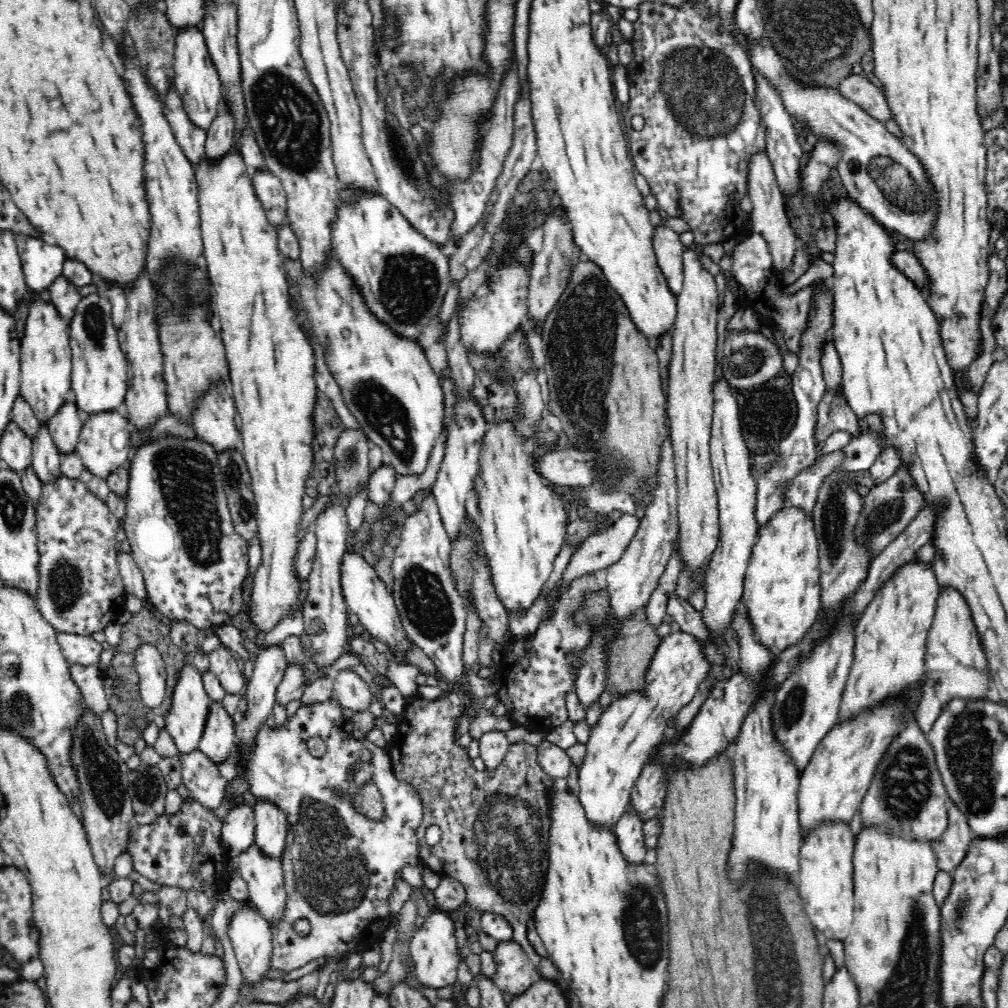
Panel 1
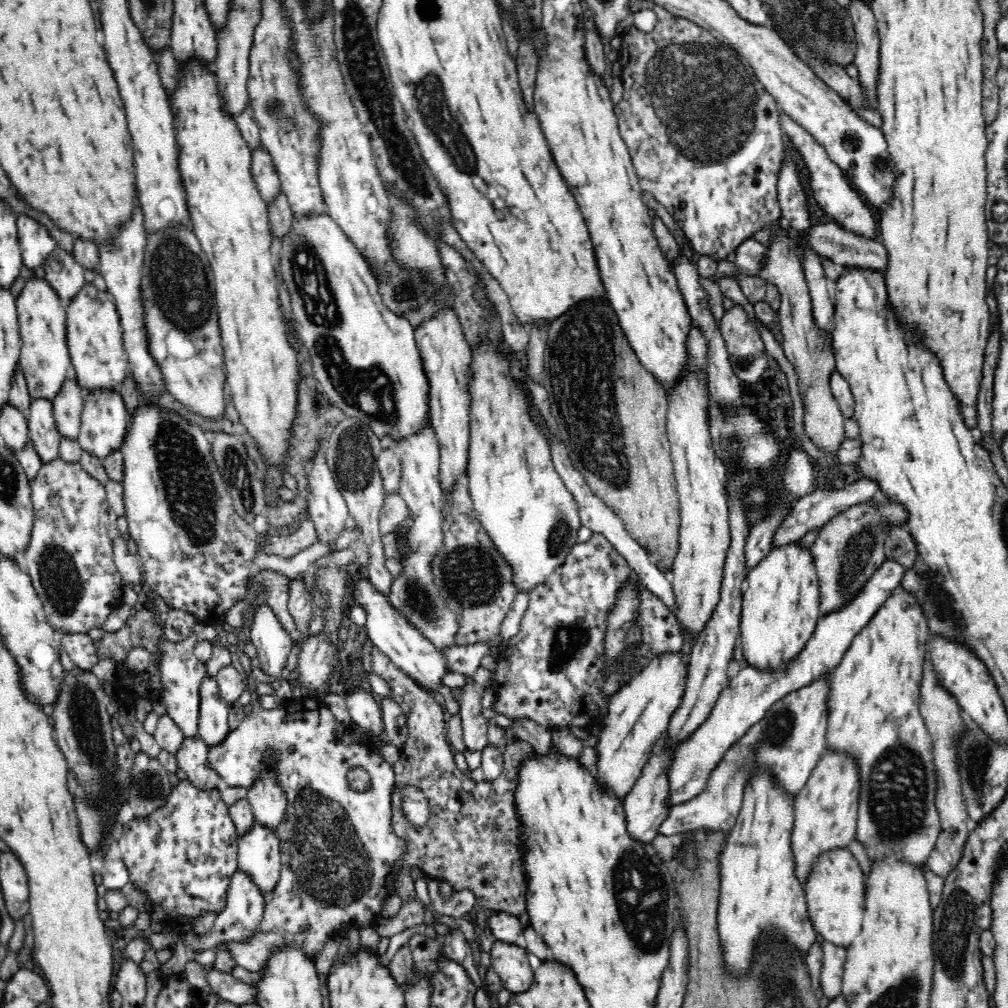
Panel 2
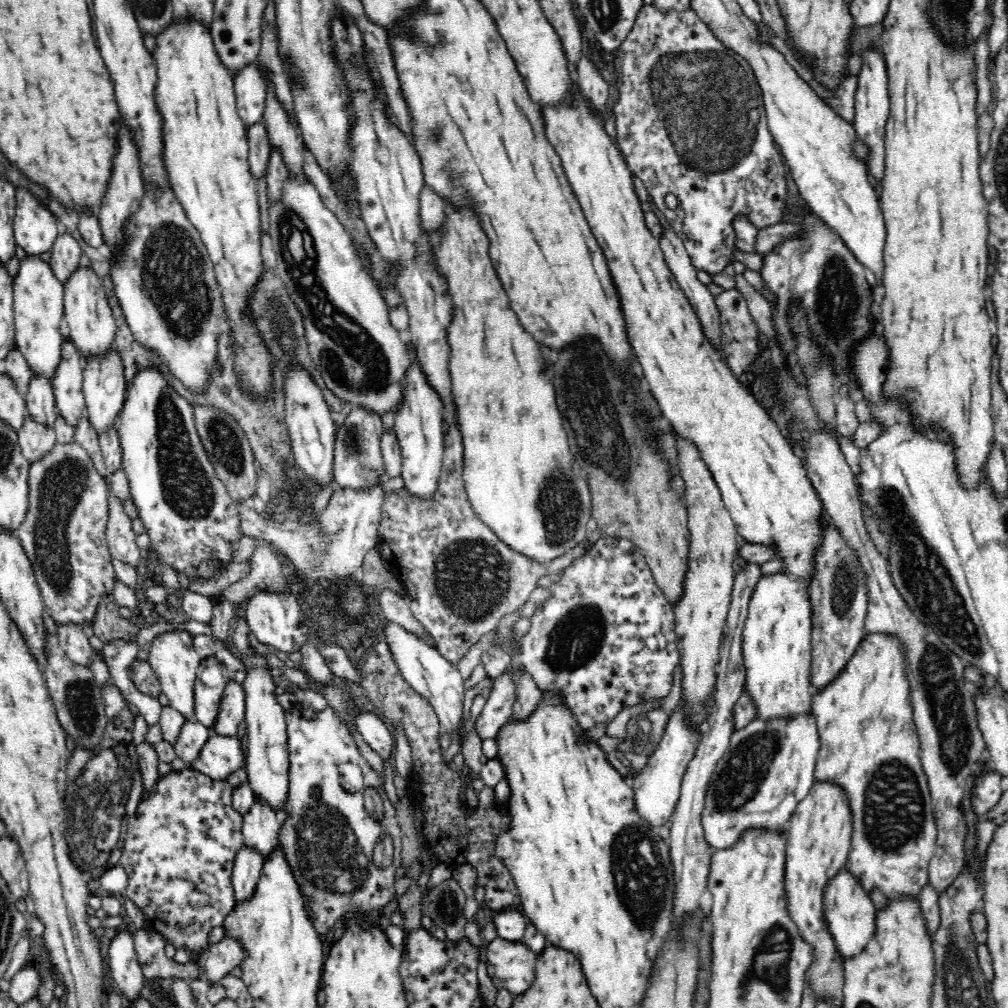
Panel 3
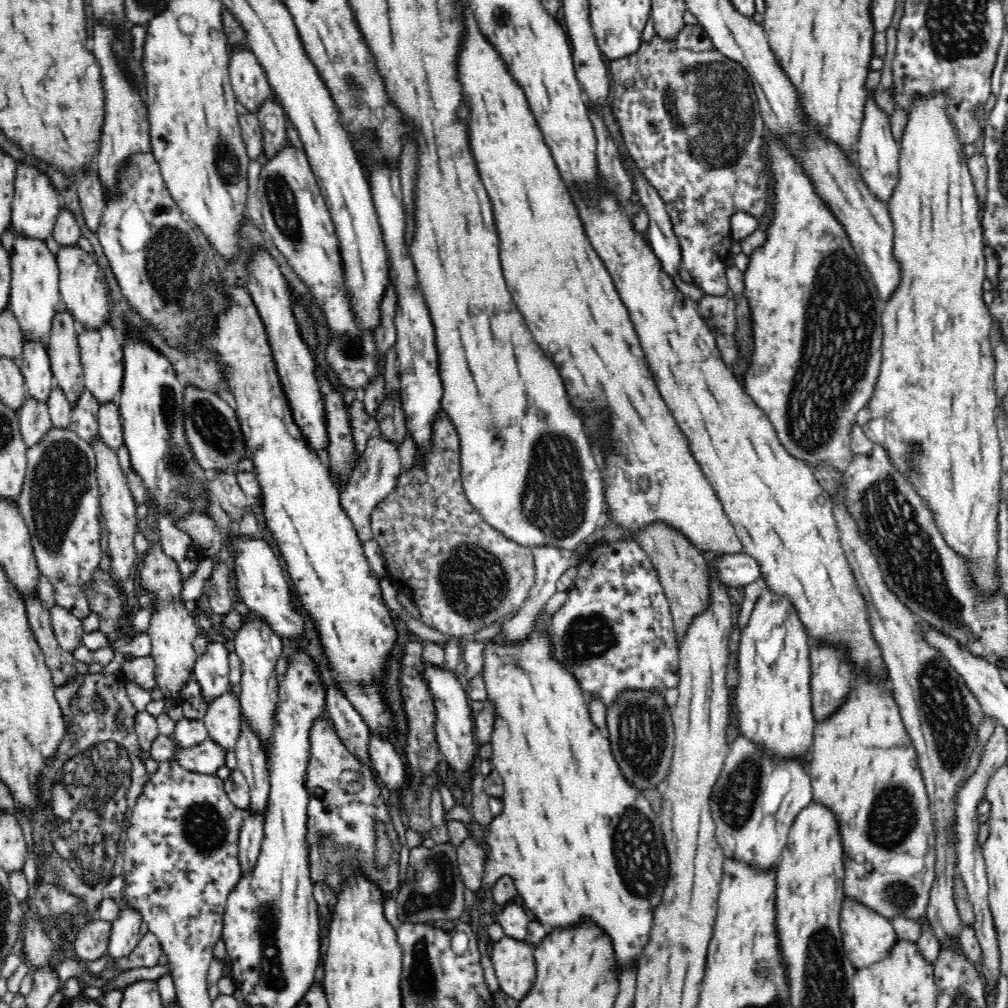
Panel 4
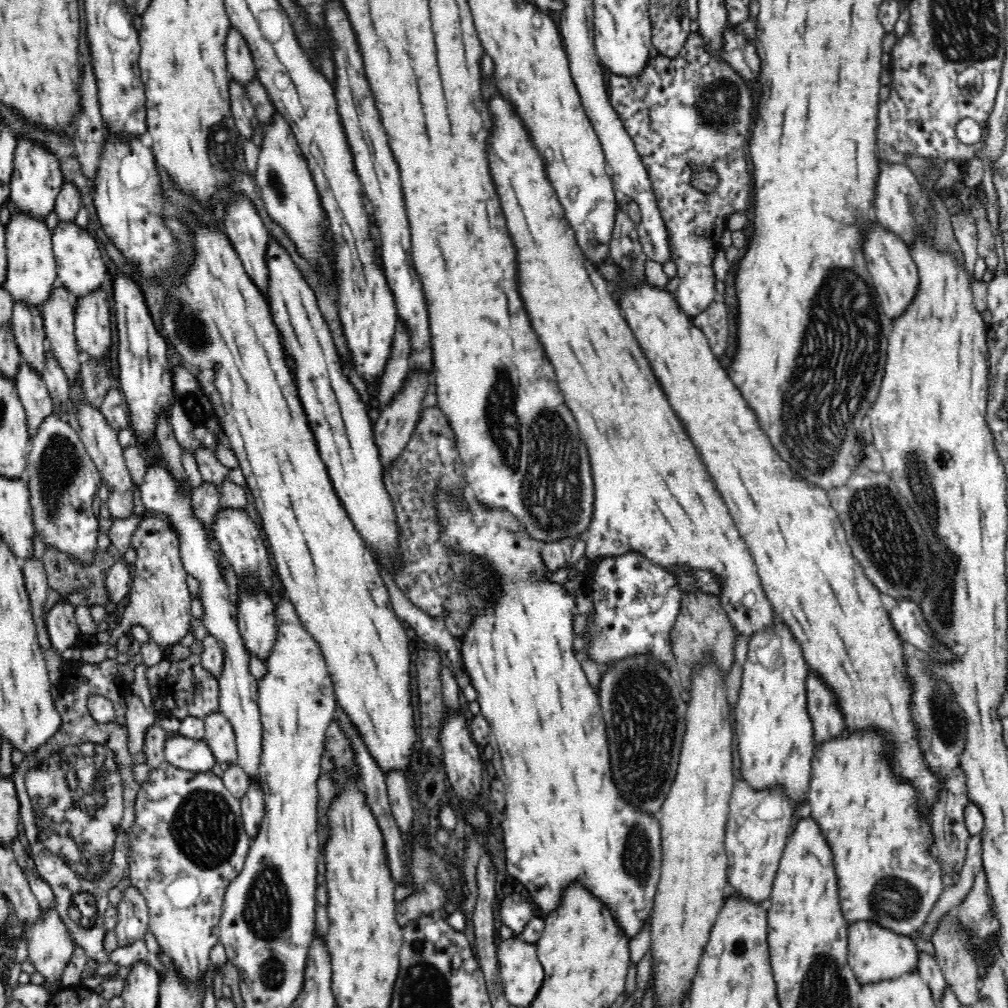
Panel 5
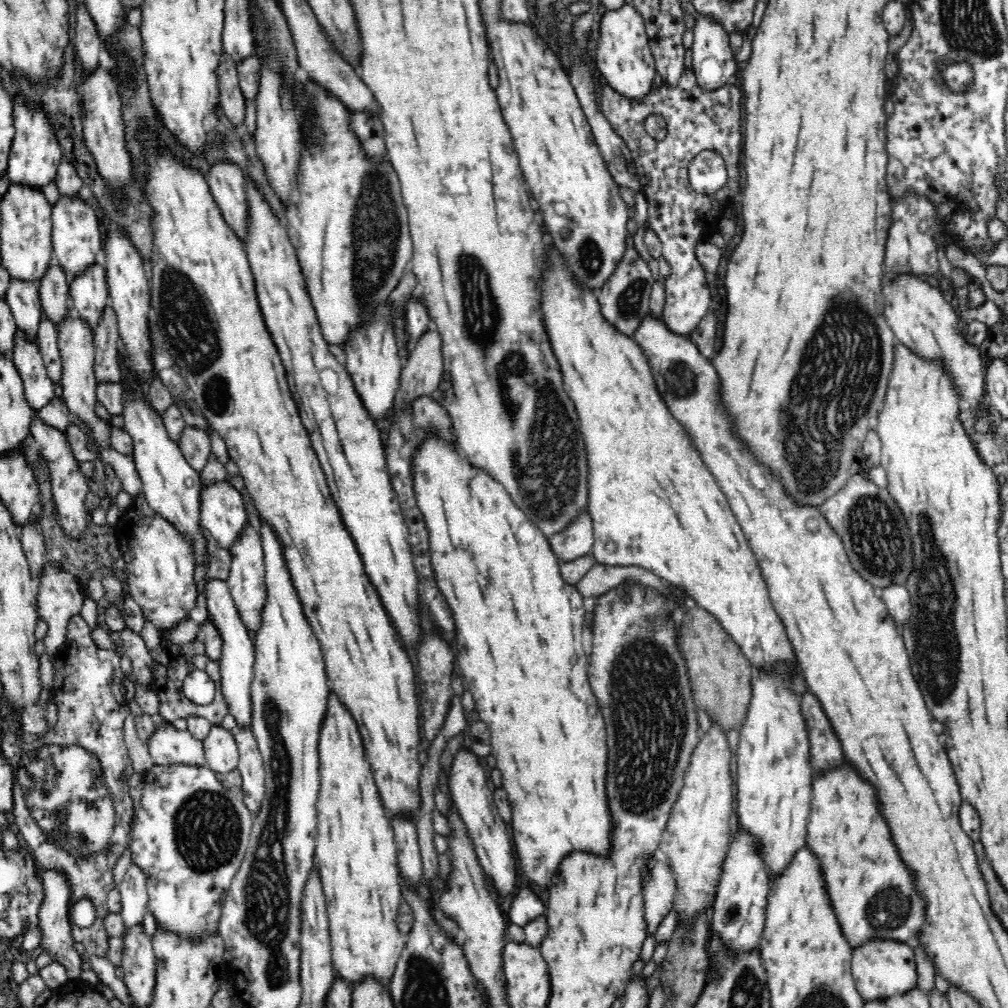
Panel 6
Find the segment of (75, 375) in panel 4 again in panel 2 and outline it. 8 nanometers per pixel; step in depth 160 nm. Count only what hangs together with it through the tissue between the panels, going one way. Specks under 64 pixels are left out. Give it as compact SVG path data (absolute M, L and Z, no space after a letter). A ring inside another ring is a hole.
M70 373L60 394L52 400L54 421L63 438L77 441L81 428L81 414L85 408L84 398L85 393Z

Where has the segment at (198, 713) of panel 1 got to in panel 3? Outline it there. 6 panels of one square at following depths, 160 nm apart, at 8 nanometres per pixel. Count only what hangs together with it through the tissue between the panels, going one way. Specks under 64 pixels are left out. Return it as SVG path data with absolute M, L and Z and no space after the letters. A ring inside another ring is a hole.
M170 630L156 636L149 650L148 663L156 673L159 680L160 692L169 700L176 712L179 712L186 721L193 721L195 716L194 695L195 680L198 667L201 666L203 658L193 647L193 637L185 630Z

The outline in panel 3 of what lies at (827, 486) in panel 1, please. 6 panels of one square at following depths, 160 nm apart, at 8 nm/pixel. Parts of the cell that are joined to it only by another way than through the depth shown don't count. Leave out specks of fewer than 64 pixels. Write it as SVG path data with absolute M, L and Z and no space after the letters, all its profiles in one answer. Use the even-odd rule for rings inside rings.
M812 708L785 717L782 715L769 719L756 719L744 730L734 732L726 752L715 766L707 784L701 823L708 844L717 849L730 848L746 827L770 827L770 829L787 827L798 801L801 801L813 786L818 752L820 752L820 733L816 725L816 714Z

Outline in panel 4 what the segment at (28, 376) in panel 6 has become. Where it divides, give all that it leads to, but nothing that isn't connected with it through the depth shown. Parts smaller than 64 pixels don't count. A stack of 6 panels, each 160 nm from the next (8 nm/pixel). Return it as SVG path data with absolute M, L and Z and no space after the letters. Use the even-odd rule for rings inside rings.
M28 394L18 416L20 435L28 449L43 442L53 430L48 406L43 402L36 402Z

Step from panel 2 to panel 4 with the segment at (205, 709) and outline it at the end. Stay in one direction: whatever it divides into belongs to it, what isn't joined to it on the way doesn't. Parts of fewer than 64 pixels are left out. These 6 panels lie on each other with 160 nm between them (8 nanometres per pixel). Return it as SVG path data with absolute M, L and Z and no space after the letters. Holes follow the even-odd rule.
M209 642L206 652L196 660L193 676L200 687L201 699L208 705L231 688L228 654L222 643Z

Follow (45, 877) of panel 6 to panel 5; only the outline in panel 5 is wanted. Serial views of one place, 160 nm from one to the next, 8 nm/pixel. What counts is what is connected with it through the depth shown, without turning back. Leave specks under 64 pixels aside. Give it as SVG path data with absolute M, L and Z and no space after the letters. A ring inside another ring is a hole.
M56 910L44 913L41 920L38 920L37 926L27 935L28 942L28 960L32 962L36 973L40 974L43 980L43 987L51 995L60 991L62 986L62 975L72 959L75 942L70 937L64 922L60 919Z

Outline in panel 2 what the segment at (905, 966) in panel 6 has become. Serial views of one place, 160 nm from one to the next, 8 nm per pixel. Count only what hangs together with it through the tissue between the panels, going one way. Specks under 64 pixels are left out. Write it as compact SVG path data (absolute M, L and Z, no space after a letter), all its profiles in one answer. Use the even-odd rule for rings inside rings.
M836 846L826 849L815 856L811 869L803 882L806 896L808 917L816 934L821 934L826 940L836 946L847 947L862 928L862 914L864 914L864 891L866 886L863 880L864 872L858 865L858 859L850 852L848 846Z

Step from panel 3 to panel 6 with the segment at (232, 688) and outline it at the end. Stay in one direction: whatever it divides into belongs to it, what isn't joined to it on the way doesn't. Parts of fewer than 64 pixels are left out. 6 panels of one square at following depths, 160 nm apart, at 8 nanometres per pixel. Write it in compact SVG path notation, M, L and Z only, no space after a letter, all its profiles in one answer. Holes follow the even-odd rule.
M221 724L212 725L202 741L206 766L223 774L237 768L239 752L234 730L228 730Z

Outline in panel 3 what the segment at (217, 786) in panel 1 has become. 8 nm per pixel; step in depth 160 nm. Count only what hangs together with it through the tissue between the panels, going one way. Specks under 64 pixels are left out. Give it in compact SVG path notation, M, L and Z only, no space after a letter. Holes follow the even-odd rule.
M186 721L180 732L178 742L174 744L177 757L190 764L200 756L200 752L212 732L201 726L197 721Z

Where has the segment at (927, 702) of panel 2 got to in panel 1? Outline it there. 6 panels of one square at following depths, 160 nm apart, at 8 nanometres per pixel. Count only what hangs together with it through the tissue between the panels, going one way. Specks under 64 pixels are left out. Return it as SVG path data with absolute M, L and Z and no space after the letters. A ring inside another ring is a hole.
M948 799L948 826L942 836L932 841L932 847L938 857L940 870L952 874L968 855L970 844L974 840L966 817L962 811Z

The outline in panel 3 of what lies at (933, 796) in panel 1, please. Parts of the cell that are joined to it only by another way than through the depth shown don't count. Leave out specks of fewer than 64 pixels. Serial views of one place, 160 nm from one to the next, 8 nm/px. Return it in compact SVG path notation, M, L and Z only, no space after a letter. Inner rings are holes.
M868 632L855 646L846 666L824 688L814 691L811 700L820 733L814 778L840 783L852 809L854 832L846 869L860 879L868 894L878 890L886 898L892 893L919 896L922 886L929 880L927 868L937 842L936 817L926 771L920 760L920 739L913 719L911 685L906 668L908 647L896 633Z

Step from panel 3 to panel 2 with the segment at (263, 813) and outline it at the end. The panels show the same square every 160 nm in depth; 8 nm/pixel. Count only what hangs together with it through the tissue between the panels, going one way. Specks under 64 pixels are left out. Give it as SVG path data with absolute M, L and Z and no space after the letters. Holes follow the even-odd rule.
M254 824L248 834L237 841L236 870L252 881L265 900L279 885L284 870L278 836Z

